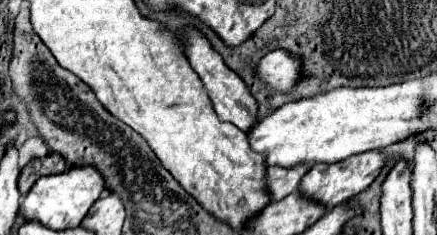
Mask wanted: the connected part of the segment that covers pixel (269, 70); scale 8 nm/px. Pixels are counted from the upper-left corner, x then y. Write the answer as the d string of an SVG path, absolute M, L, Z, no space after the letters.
M274 50L266 54L258 64L258 78L272 88L290 90L300 78L300 58L292 58L286 50Z

